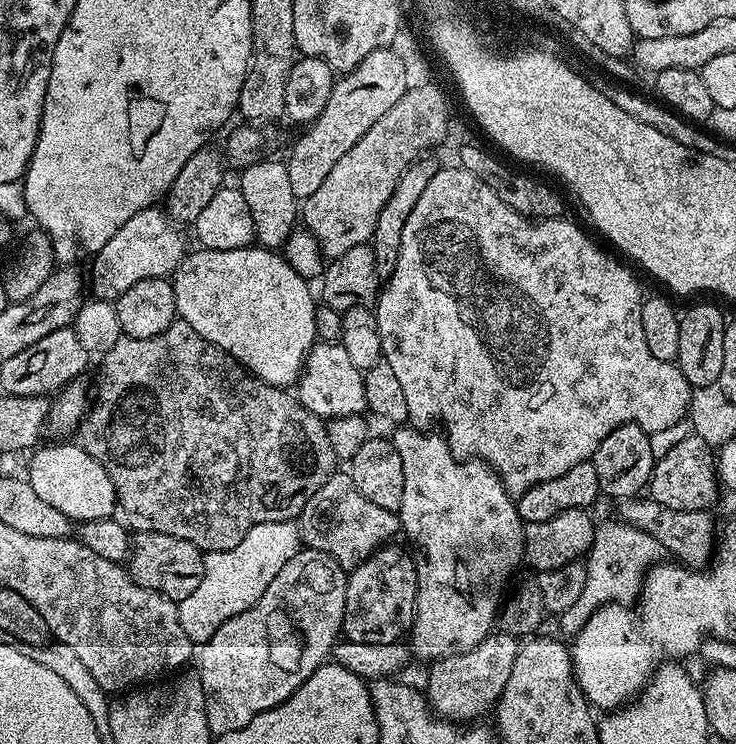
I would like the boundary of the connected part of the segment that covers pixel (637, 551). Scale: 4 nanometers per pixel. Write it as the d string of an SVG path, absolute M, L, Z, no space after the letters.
M619 518L608 520L605 524L597 523L592 547L586 553L588 573L582 594L622 594L622 598L626 598L626 606L631 605L643 589L644 577L648 575L649 568L653 567L661 556L659 542L650 534L635 528L633 524L625 524Z

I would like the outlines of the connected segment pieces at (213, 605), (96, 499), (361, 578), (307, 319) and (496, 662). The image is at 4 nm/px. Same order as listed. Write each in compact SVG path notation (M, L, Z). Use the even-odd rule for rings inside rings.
M291 520L254 524L244 535L242 542L225 552L210 552L204 557L202 582L198 582L190 598L179 601L182 630L186 630L193 645L204 644L230 618L250 610L254 602L274 582L274 574L286 566L290 558L300 551L302 541L300 529Z
M56 442L60 444L48 444L37 447L31 453L32 461L28 464L28 473L26 479L30 486L34 486L34 491L42 497L49 506L55 506L58 510L62 510L62 514L66 514L74 522L83 522L85 520L97 520L98 518L106 518L112 516L117 511L116 491L114 490L114 482L110 482L110 474L106 474L106 470L94 458L90 458L90 454L85 448L80 447L79 443L64 444L68 442Z
M385 546L347 573L343 635L358 643L394 643L409 635L416 617L417 561L411 551Z
M249 246L234 250L214 250L201 247L198 252L185 255L184 263L179 264L174 273L174 287L176 289L176 314L179 319L185 320L206 342L217 344L226 354L230 354L235 360L239 360L242 367L248 369L252 375L262 382L273 386L292 386L297 383L298 377L304 371L304 365L308 359L308 352L312 349L314 337L316 336L316 309L317 305L312 304L314 292L308 289L309 281L299 276L288 264L285 257L280 254L273 254L269 249L259 246Z
M499 630L493 631L478 646L465 652L453 652L435 661L428 672L426 695L428 706L442 720L476 722L495 709L510 670L514 670L514 658L518 658L521 641Z

